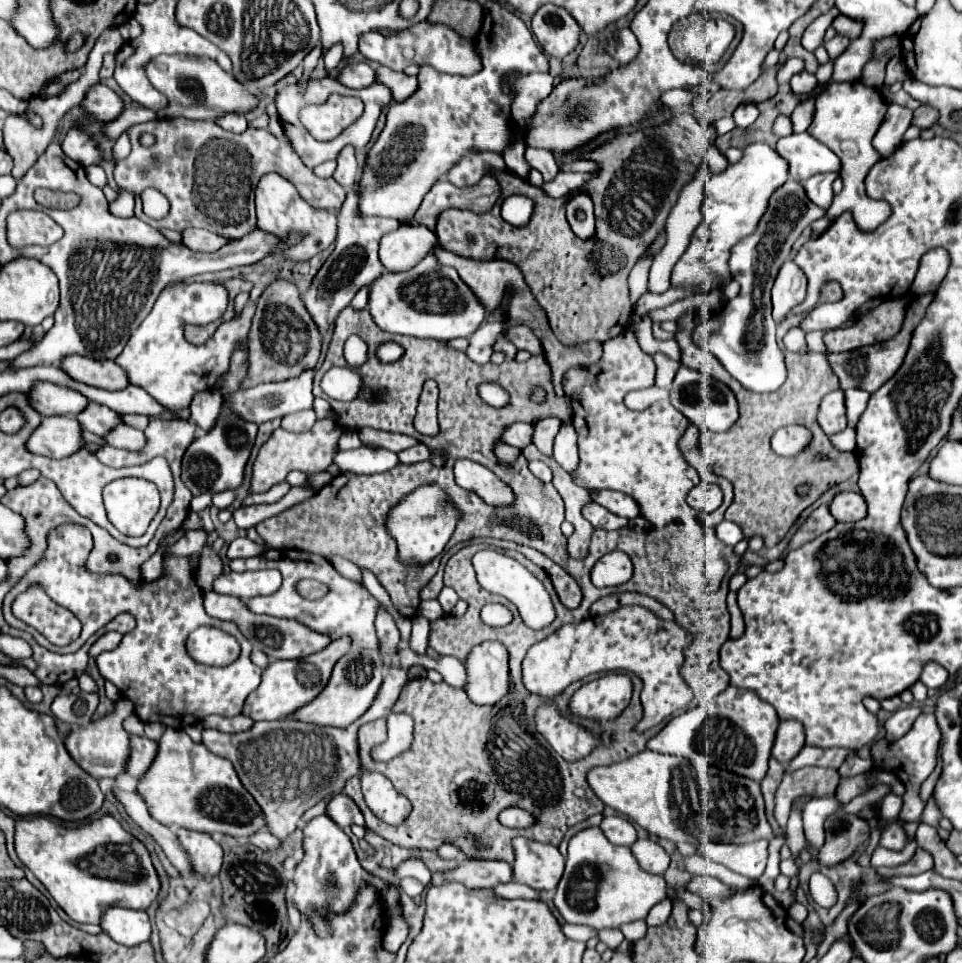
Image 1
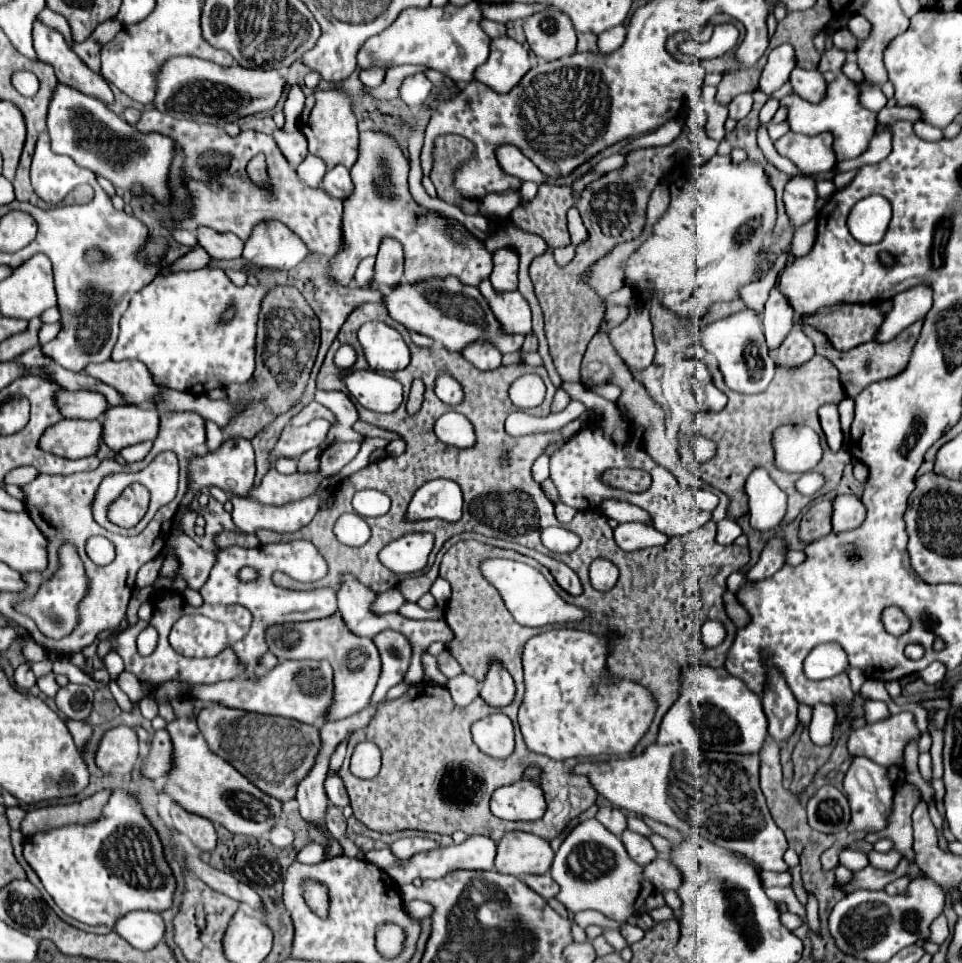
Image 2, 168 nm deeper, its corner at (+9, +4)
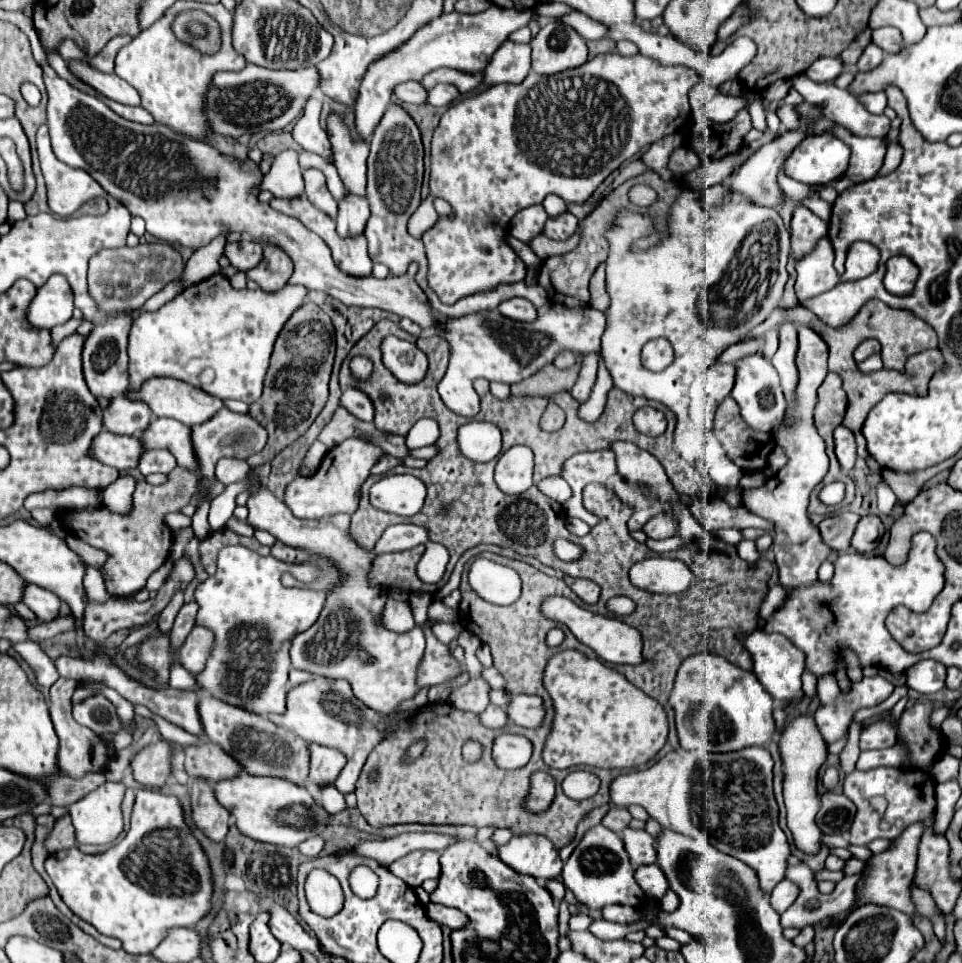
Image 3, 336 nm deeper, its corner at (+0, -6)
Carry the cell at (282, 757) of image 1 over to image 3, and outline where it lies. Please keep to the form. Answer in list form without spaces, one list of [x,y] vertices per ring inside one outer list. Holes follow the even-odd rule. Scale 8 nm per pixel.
[[[204,695],[198,701],[198,715],[202,719],[202,727],[206,737],[236,757],[250,775],[270,775],[270,777],[284,777],[298,785],[306,783],[310,755],[306,741],[286,731],[286,727],[276,727],[270,719],[254,715],[246,709],[228,705],[216,697]]]

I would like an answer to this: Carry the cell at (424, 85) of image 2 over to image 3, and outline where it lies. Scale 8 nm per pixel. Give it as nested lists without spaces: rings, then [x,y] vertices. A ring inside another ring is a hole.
[[[436,85],[434,89],[428,91],[428,103],[436,105],[436,107],[450,105],[458,97],[460,97],[460,91],[454,85]]]

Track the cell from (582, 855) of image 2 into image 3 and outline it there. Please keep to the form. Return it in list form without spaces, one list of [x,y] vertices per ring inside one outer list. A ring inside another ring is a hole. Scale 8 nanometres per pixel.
[[[596,825],[586,831],[586,835],[566,861],[562,869],[562,879],[564,885],[576,895],[576,899],[590,909],[602,909],[608,903],[638,907],[644,899],[642,889],[634,879],[634,867],[630,865],[622,839],[604,825]]]

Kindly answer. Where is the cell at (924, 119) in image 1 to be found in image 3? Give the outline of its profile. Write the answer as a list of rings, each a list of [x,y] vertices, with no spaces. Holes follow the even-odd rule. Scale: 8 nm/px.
[[[806,75],[794,77],[792,83],[794,83],[794,89],[804,97],[804,101],[808,101],[812,105],[824,105],[826,117],[832,123],[836,123],[840,127],[846,127],[850,133],[854,133],[858,137],[886,137],[888,135],[890,119],[886,115],[872,115],[870,111],[864,109],[864,105],[858,101],[858,97],[850,95],[848,91],[838,89],[838,87],[834,87],[830,83],[814,83]]]

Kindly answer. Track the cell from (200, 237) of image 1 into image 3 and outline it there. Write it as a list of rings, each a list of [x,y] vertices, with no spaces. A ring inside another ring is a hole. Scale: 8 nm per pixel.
[[[242,239],[242,241],[226,245],[224,255],[230,259],[232,267],[240,271],[248,271],[262,261],[262,245],[250,239]]]

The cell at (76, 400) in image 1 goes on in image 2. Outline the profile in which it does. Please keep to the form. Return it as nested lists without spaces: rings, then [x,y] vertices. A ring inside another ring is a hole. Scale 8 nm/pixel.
[[[57,391],[55,401],[69,419],[101,419],[107,409],[105,397],[95,391]]]

